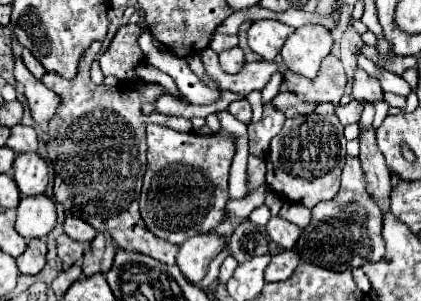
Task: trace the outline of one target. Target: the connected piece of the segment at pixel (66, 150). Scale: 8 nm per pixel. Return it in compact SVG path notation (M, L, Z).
M92 43L90 45L90 49L80 59L78 73L76 73L74 79L64 79L64 77L60 77L58 73L52 73L52 71L42 77L42 83L48 89L52 89L56 95L62 97L62 105L58 107L58 113L48 123L48 143L46 143L50 161L52 161L54 171L56 171L54 199L58 203L62 203L64 209L70 211L74 217L80 217L86 223L90 223L96 231L108 231L122 249L140 251L140 253L150 255L150 257L154 257L154 259L158 259L166 265L174 265L178 245L154 237L146 229L146 225L144 225L144 221L138 213L138 197L140 197L142 177L144 177L144 171L146 171L146 125L148 123L160 123L160 125L165 125L175 131L190 131L192 123L190 123L190 119L170 117L170 115L162 115L162 113L156 113L156 111L144 113L142 107L146 103L154 103L166 91L156 83L128 81L128 83L118 83L112 89L106 89L102 85L94 85L90 81L90 67L94 61L94 56L98 53L96 45L102 45L102 43Z

